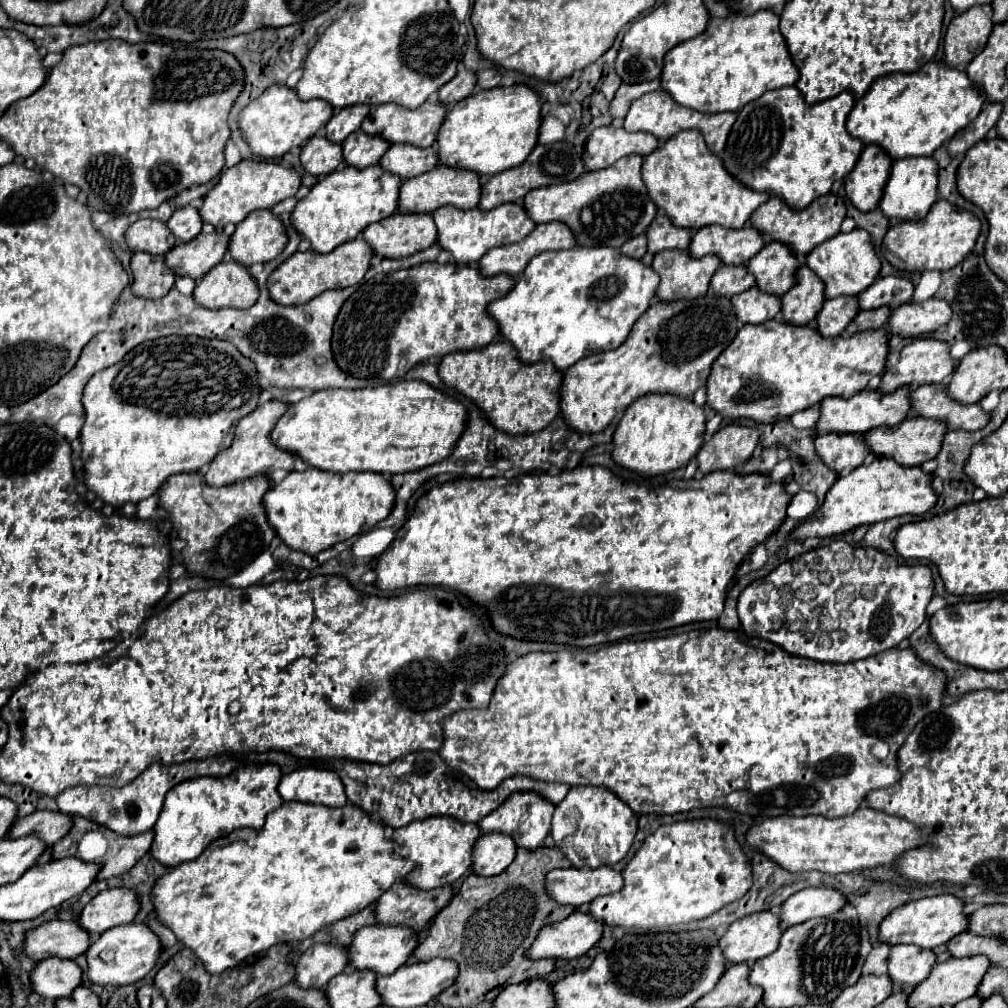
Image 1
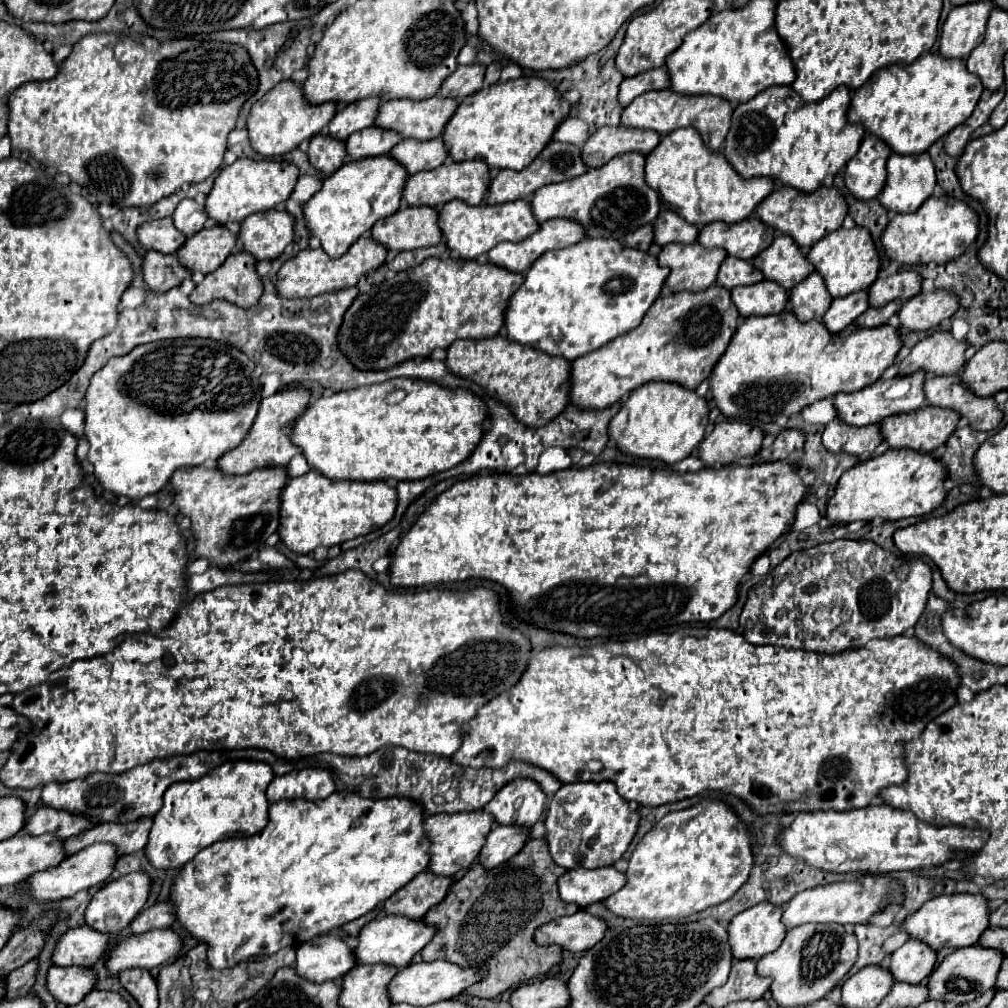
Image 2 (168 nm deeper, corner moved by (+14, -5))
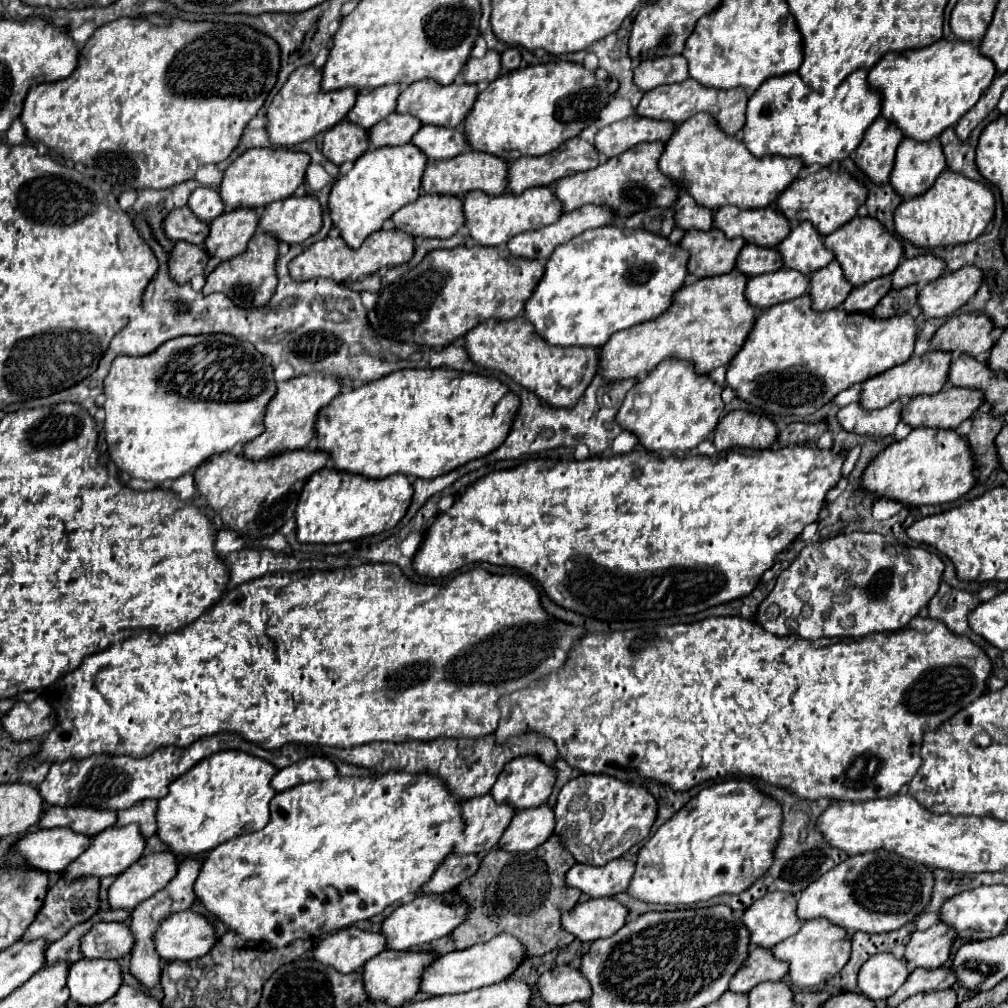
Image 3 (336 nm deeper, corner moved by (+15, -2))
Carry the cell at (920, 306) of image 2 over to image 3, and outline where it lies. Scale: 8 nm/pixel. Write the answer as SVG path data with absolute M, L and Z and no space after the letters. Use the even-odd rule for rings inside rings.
M964 266L956 272L948 272L944 278L920 288L918 304L926 318L946 318L962 308L980 288L984 274L976 266Z

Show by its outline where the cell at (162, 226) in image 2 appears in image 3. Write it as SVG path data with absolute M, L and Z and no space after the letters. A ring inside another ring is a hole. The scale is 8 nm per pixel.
M188 206L170 212L168 218L164 220L164 230L166 230L168 238L174 242L184 240L184 242L202 246L208 236L208 228L210 228L210 224L198 220Z

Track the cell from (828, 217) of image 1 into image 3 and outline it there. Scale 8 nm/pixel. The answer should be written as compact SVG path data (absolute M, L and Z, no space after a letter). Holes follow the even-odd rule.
M822 168L820 172L808 174L804 178L798 178L796 182L792 182L780 194L780 198L776 200L776 204L778 204L778 208L782 210L782 214L790 222L810 220L822 236L828 236L838 226L842 226L848 220L852 220L856 216L858 208L866 202L866 198L868 198L866 186L862 186L852 174L848 174L846 170Z

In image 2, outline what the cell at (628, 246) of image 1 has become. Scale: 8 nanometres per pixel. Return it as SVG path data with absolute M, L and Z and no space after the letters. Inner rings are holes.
M651 225L639 227L637 231L629 233L629 235L623 239L625 245L629 245L629 247L633 247L633 249L641 249L641 251L647 251L649 245L651 245L651 241L653 241L653 227L651 227Z

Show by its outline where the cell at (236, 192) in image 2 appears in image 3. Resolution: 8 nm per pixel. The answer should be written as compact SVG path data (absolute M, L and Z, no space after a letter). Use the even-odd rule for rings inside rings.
M250 148L240 158L236 158L224 172L220 184L220 196L226 204L226 210L234 208L260 208L270 202L288 198L304 182L310 156L306 152L294 152L290 148Z

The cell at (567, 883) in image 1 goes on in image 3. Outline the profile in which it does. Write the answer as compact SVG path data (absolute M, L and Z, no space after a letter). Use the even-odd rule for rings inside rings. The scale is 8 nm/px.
M618 858L604 866L576 864L566 874L566 884L582 890L590 898L602 898L626 892L632 876L634 876L634 862Z

